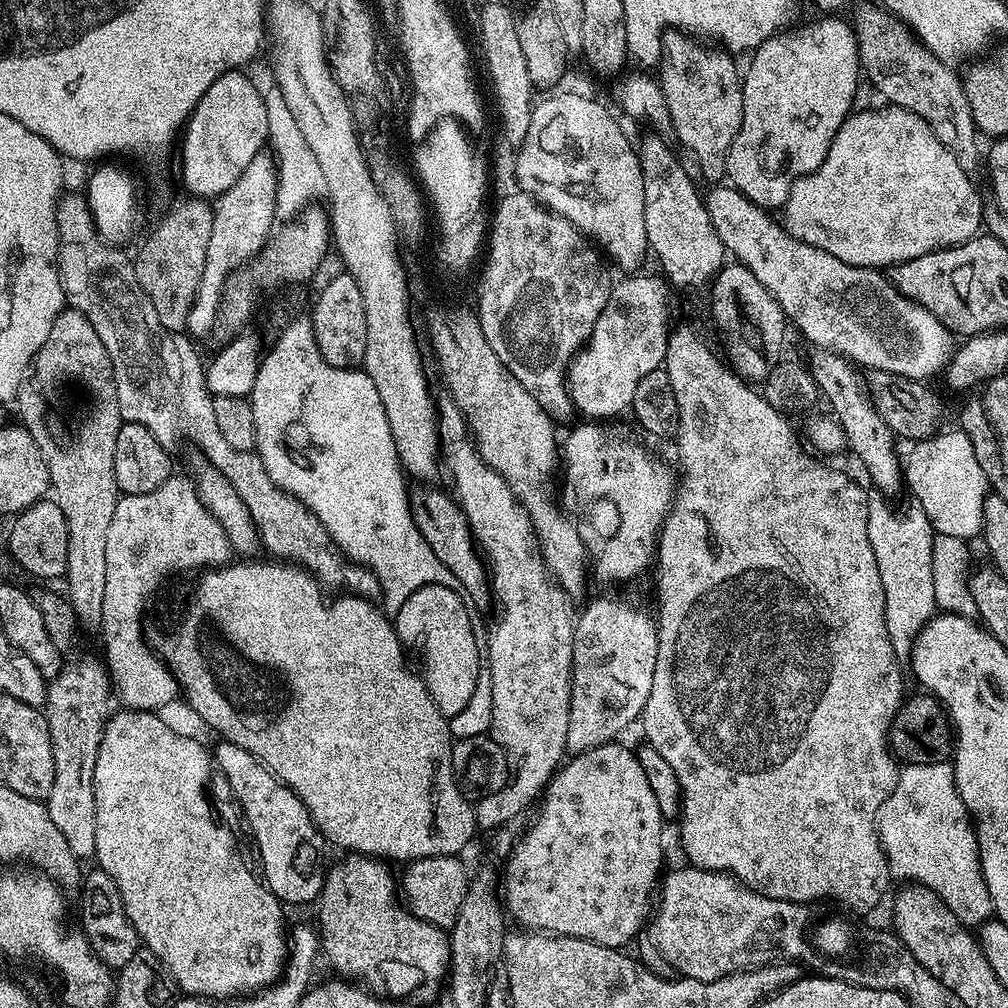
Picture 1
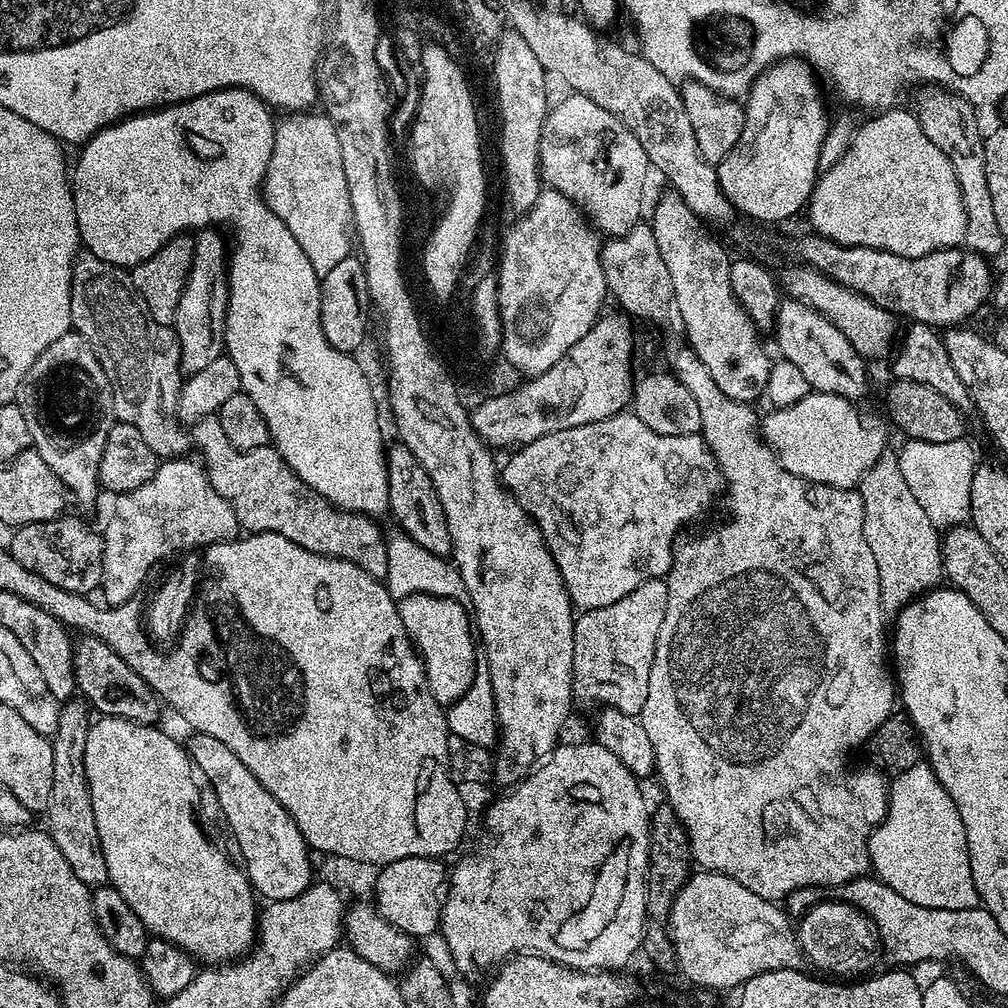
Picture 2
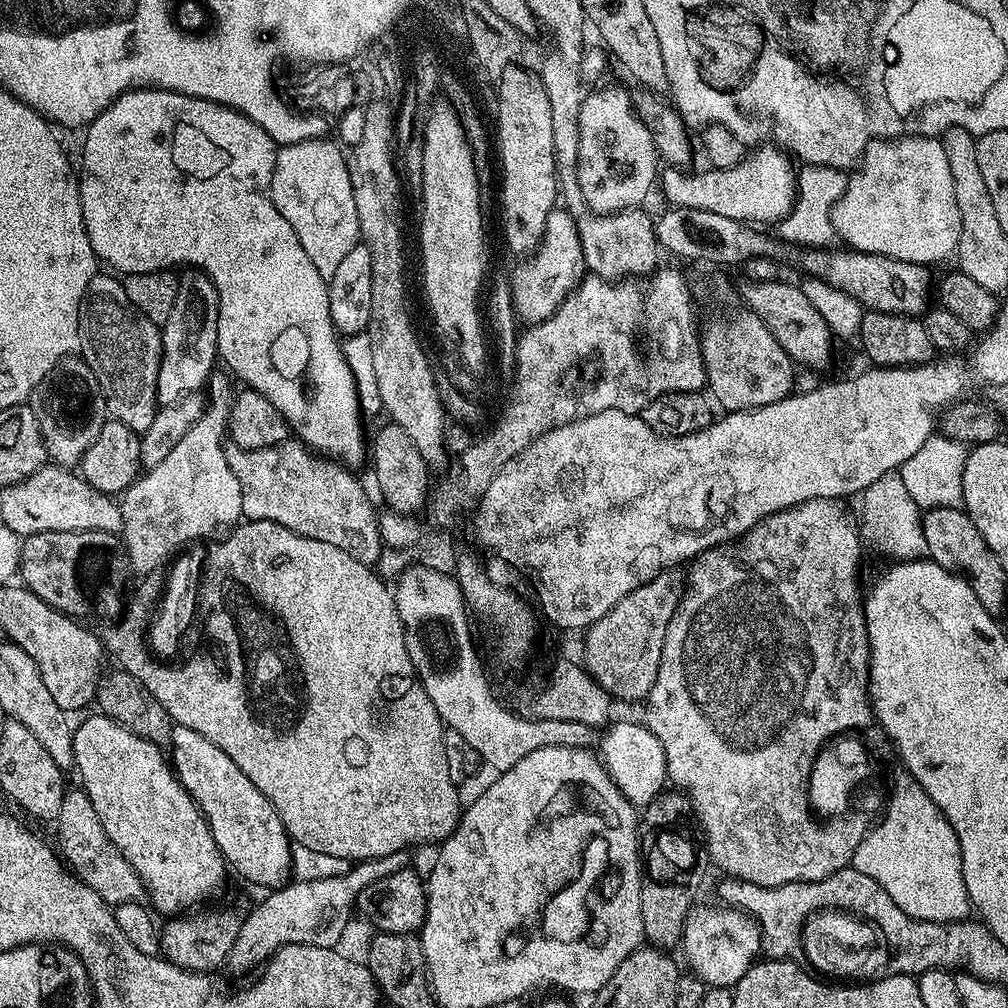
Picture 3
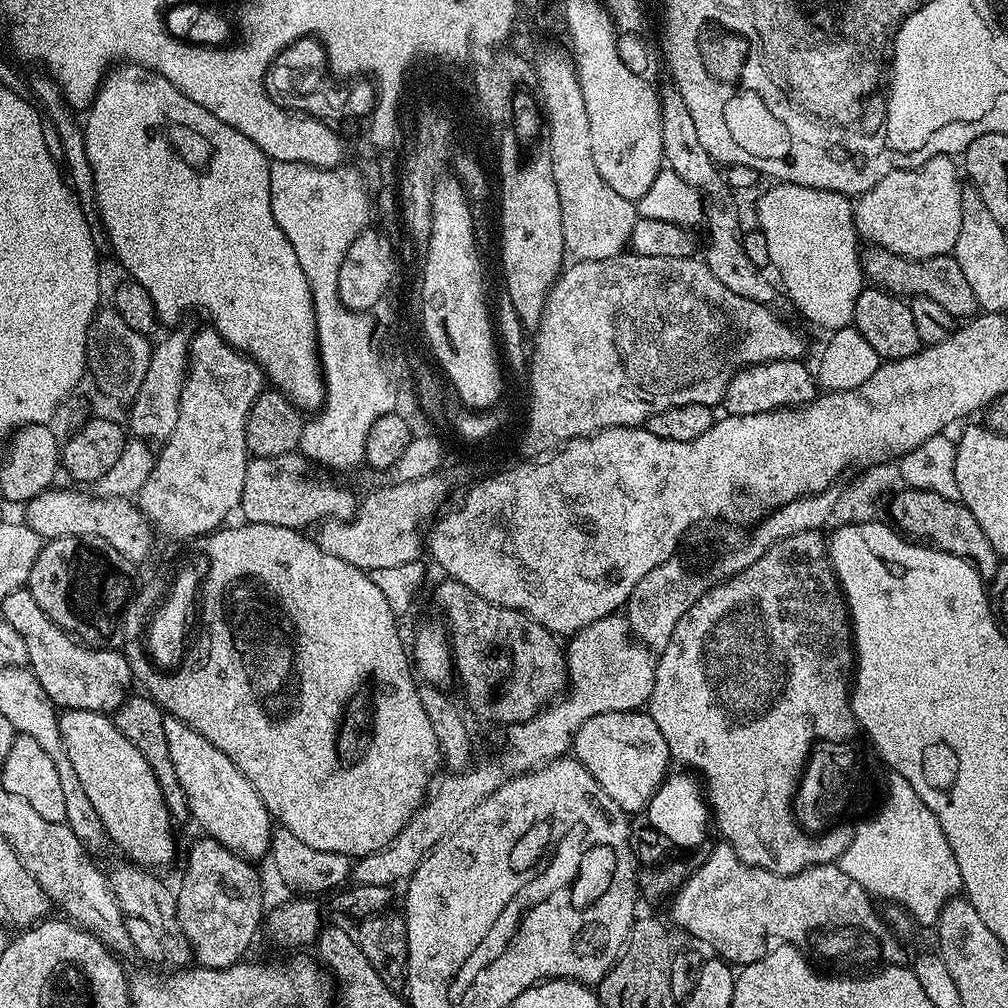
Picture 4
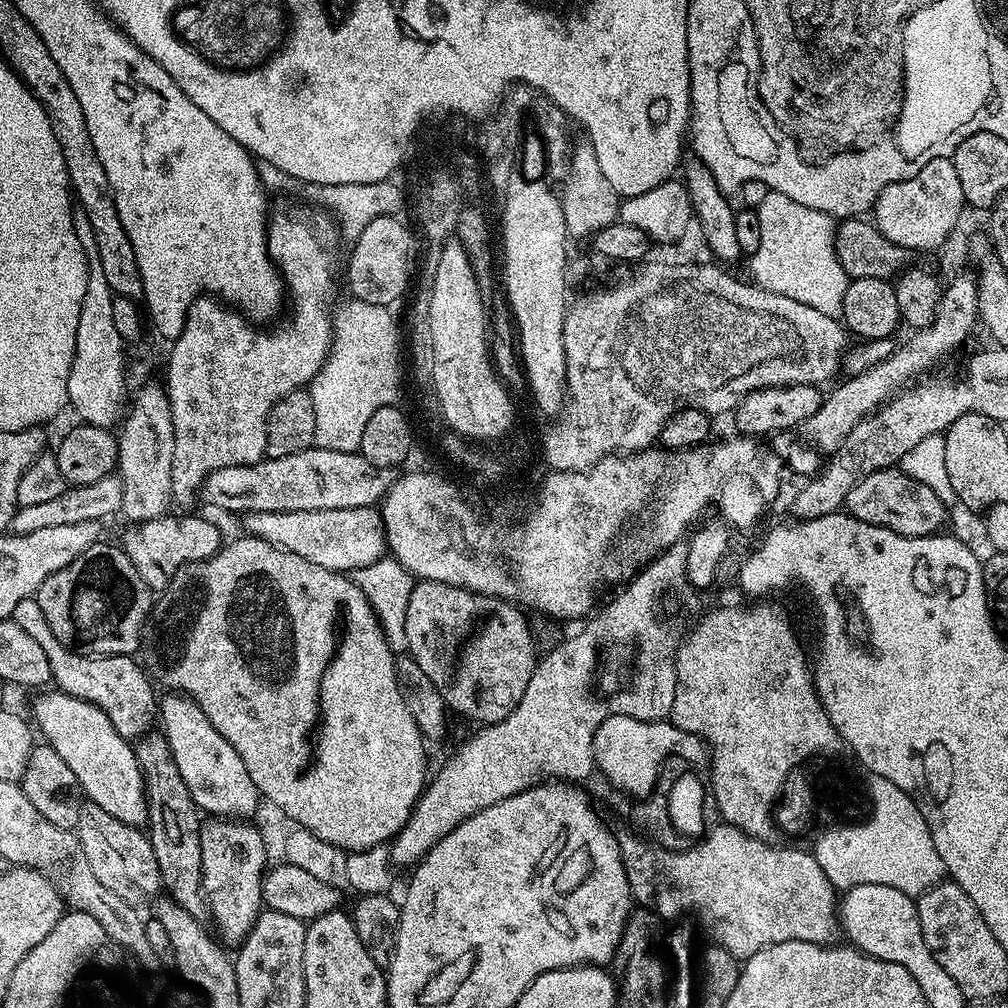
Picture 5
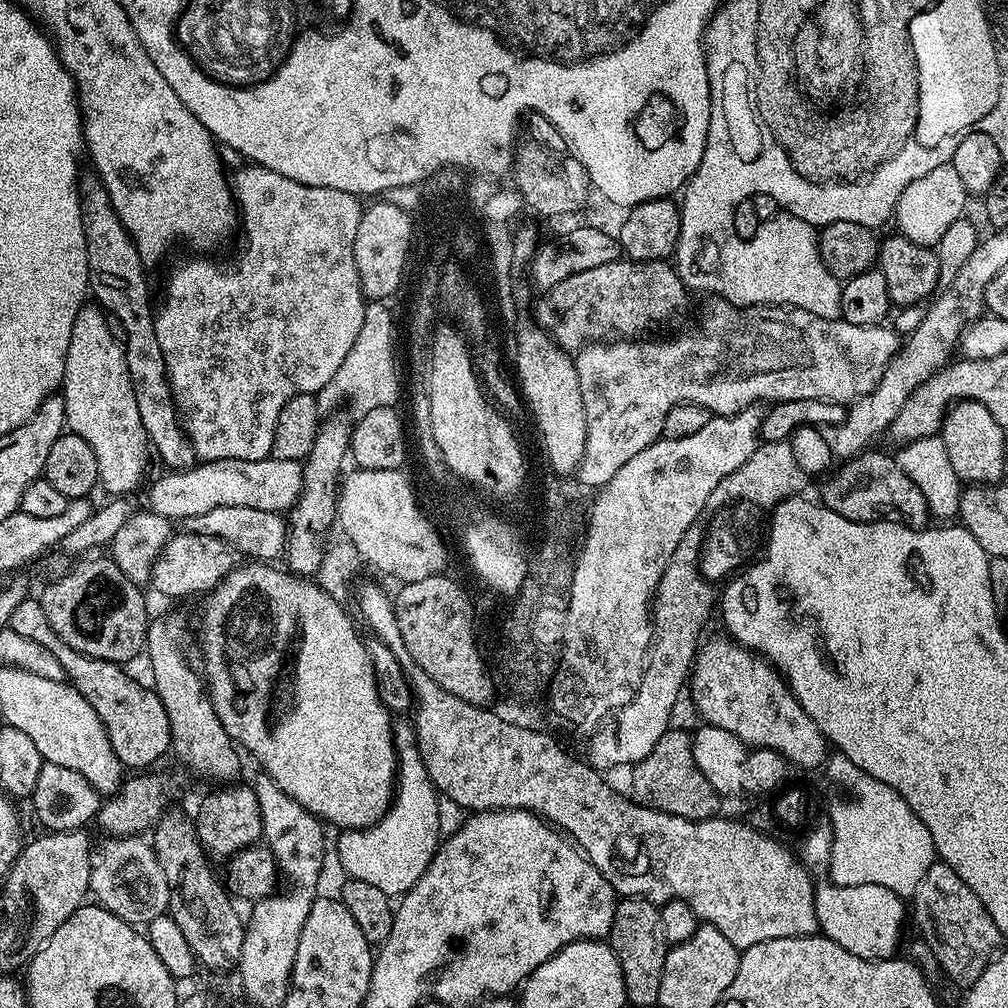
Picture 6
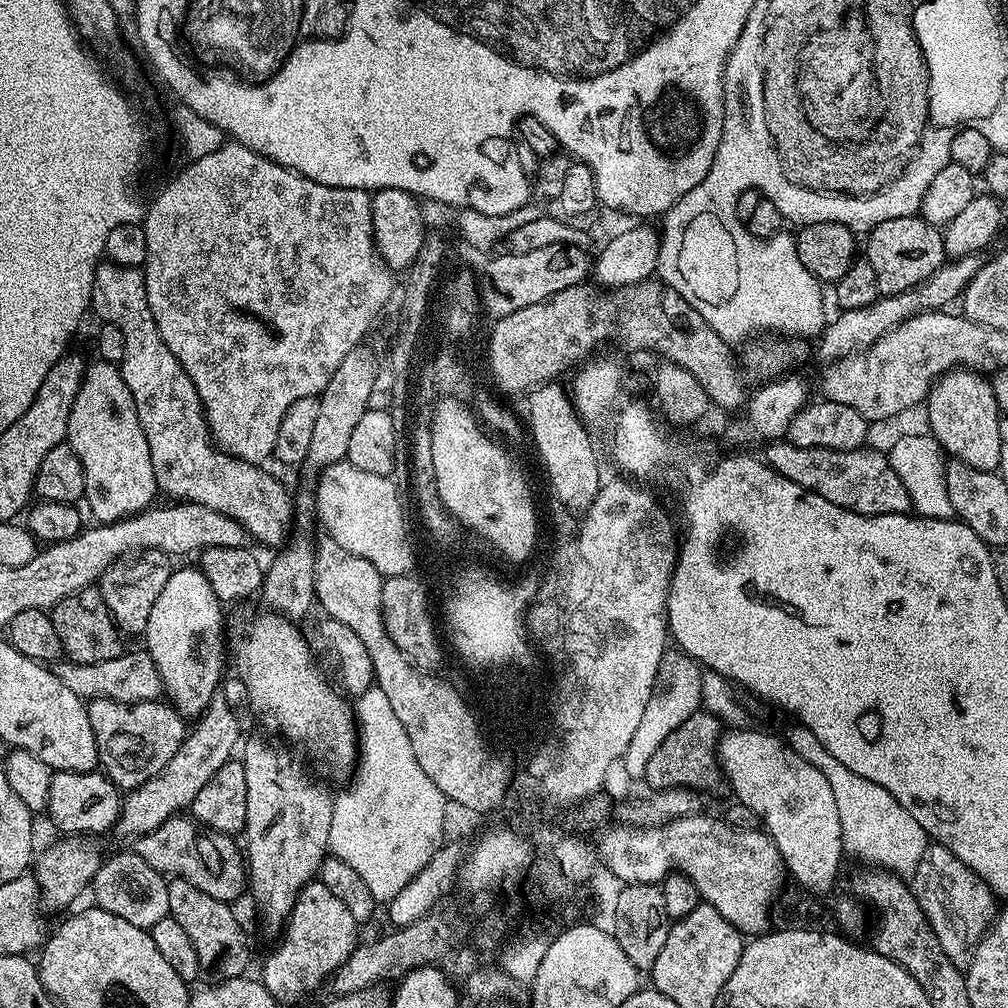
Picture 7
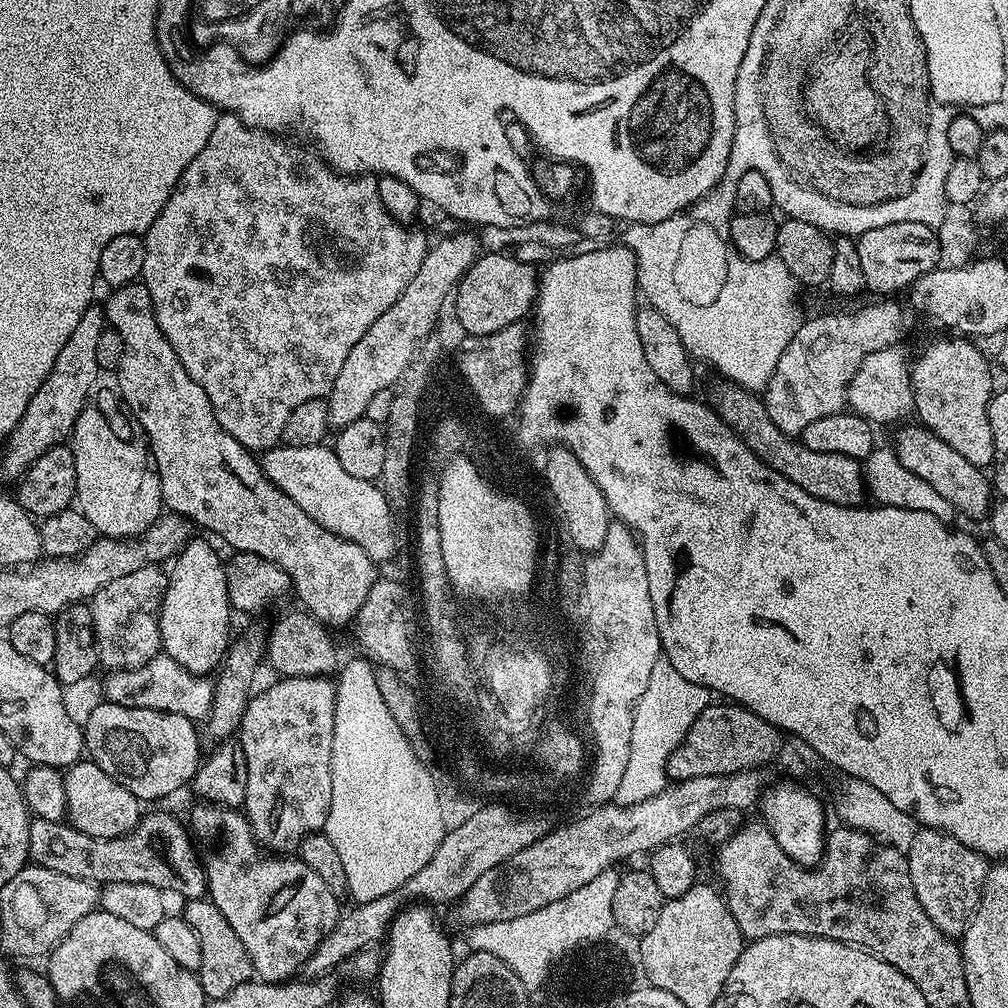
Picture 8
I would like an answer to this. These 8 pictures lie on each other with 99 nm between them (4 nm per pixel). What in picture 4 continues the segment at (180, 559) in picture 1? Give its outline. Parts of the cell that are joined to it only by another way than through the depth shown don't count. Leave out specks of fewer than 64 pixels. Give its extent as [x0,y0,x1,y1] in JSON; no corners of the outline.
[138,326,265,540]

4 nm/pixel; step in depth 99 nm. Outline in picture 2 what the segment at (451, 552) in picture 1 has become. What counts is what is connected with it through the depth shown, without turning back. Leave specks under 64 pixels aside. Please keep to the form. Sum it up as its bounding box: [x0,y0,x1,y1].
[386,443,452,557]

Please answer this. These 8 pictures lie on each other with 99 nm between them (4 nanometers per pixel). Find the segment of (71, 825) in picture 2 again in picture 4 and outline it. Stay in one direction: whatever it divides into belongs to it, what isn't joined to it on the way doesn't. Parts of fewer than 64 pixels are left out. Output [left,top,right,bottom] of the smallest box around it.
[107,862,193,966]

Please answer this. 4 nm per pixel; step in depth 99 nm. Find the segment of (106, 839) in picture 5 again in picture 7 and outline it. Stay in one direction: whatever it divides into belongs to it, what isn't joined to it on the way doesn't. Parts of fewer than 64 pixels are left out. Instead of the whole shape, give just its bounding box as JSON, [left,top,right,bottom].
[90,850,168,930]

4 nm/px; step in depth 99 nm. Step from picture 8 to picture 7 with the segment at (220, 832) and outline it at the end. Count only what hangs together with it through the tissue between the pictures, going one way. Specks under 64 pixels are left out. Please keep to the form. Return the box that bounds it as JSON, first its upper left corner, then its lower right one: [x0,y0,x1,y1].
[262,882,358,1006]

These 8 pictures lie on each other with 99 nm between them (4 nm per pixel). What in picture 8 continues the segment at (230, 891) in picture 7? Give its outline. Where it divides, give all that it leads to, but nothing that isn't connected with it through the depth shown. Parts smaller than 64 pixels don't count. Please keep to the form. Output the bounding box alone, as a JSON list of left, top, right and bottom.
[28,812,208,900]

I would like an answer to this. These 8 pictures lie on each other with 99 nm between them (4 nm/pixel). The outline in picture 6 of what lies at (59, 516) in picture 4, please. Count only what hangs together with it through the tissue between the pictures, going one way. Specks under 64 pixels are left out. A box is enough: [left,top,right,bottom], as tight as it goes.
[151,530,242,596]

